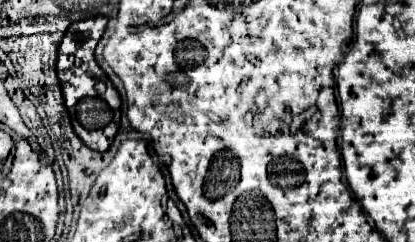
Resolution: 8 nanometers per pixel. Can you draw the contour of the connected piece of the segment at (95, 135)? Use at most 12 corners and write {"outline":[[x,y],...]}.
{"outline":[[116,118],[102,128],[84,128],[76,134],[88,148],[106,152],[116,136]]}

